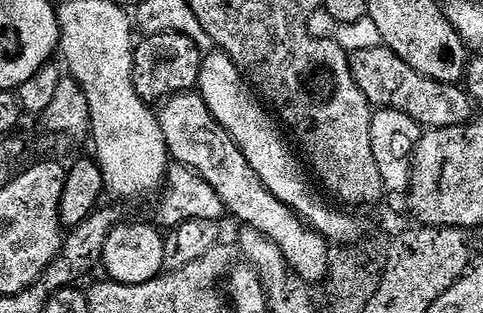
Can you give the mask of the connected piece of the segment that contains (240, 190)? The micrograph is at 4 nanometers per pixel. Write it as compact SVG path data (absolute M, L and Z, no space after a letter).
M199 91L170 96L159 105L158 115L169 157L177 164L186 165L208 182L224 203L225 213L229 217L232 215L234 219L241 220L239 223L243 227L258 230L258 234L266 234L266 238L278 246L292 271L302 279L309 282L325 279L330 248L324 237L308 227L290 206L286 206L286 202L278 202L278 198L266 190L258 174L250 170L250 162L246 162L240 147L210 114Z

